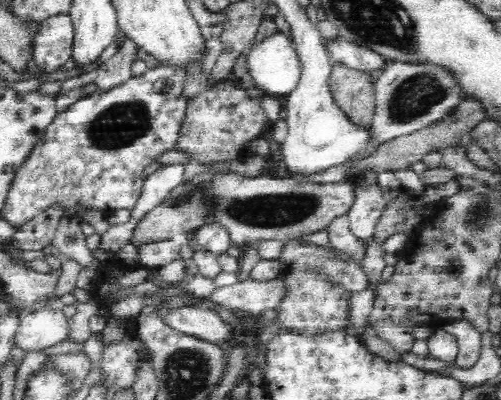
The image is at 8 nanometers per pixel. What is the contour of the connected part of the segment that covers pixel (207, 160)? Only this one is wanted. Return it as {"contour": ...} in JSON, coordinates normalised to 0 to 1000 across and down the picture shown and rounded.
{"contour":[[[451,200],[415,218],[393,248],[373,253],[361,345],[349,373],[373,378],[383,388],[381,400],[399,413],[457,408],[489,385],[487,363],[521,343],[525,328],[543,313],[513,238],[499,245],[499,235],[481,223],[471,203]]]}

